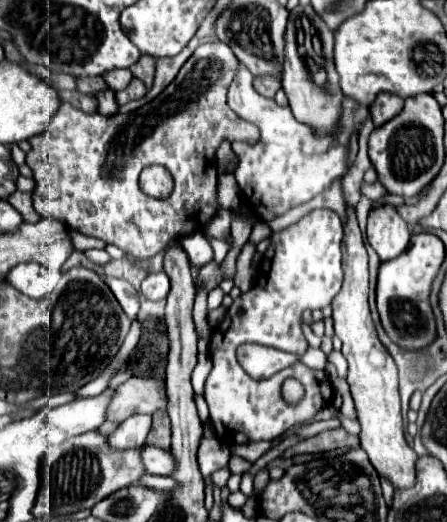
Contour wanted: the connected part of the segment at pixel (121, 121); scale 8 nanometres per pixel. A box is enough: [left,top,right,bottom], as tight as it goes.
[26,41,260,261]

